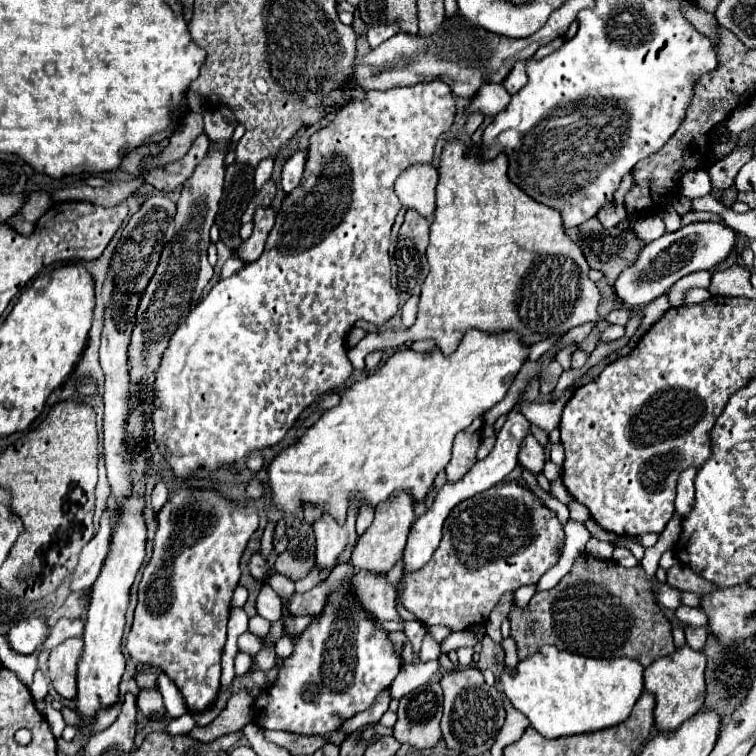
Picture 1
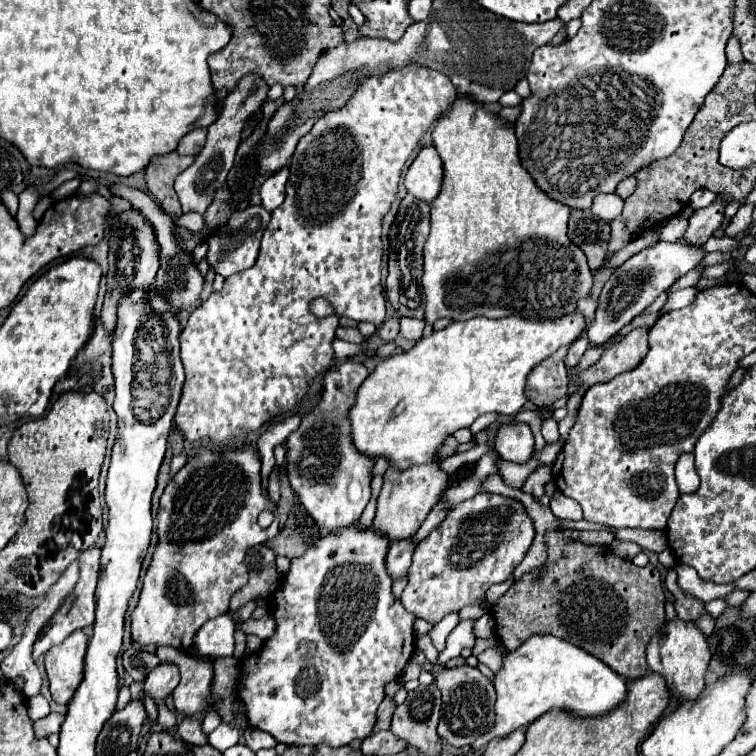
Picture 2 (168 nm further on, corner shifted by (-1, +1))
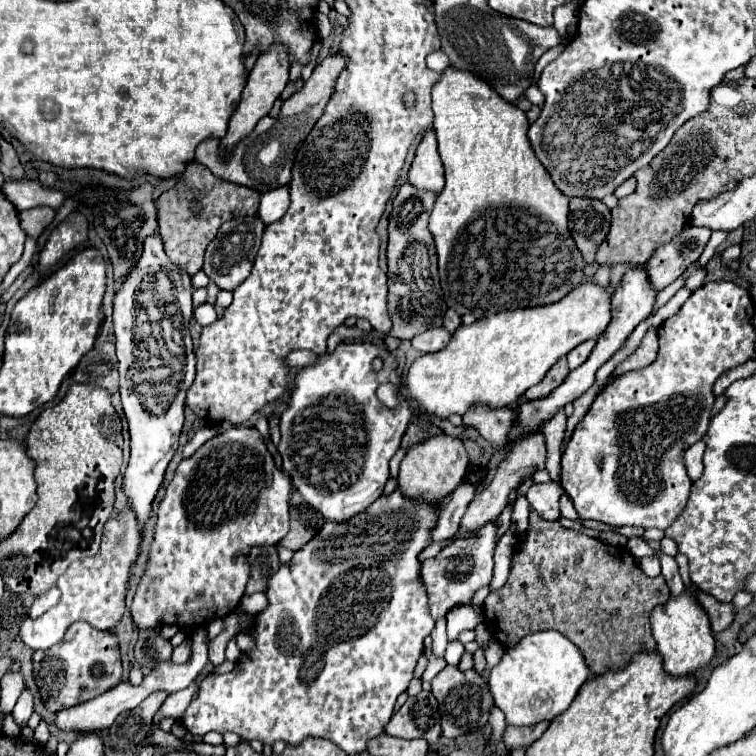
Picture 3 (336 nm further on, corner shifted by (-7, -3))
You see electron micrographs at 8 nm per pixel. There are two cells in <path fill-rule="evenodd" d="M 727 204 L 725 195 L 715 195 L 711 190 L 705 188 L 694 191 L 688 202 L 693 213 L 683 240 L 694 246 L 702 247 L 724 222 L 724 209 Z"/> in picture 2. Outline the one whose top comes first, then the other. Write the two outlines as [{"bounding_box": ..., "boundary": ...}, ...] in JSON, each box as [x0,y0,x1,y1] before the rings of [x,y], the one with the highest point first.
[{"bounding_box":[688,188,717,211],"boundary":[[[700,188],[693,192],[688,205],[692,207],[693,211],[704,209],[705,206],[711,205],[715,201],[717,195],[711,190]]]},{"bounding_box":[683,195,728,247],"boundary":[[[717,195],[711,205],[705,206],[704,209],[693,211],[683,240],[694,246],[702,247],[724,222],[724,209],[727,204],[728,201],[725,195]]]}]

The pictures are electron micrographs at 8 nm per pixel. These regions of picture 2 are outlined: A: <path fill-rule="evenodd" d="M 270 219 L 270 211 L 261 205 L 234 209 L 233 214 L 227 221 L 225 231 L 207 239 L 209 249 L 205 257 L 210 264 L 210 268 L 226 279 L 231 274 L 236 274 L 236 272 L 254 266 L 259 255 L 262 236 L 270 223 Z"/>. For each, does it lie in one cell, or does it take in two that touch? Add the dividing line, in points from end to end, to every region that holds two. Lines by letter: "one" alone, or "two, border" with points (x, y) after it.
A: one

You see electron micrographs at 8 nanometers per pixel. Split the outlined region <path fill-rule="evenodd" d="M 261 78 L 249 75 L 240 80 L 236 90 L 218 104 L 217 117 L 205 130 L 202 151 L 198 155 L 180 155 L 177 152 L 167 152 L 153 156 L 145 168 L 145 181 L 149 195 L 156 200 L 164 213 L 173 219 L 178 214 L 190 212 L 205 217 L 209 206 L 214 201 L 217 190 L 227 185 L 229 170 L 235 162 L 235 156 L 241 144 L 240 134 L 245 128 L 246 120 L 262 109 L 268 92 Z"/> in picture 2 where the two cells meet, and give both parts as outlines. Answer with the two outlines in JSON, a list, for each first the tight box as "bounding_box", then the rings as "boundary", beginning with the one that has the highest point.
[{"bounding_box":[174,75,268,217],"boundary":[[[249,75],[242,78],[236,90],[229,92],[228,96],[218,104],[216,120],[211,122],[205,130],[202,151],[195,155],[194,163],[181,172],[174,183],[183,214],[193,212],[205,217],[217,190],[227,185],[229,170],[234,165],[235,156],[241,144],[240,134],[245,128],[246,120],[262,109],[268,89],[268,85],[261,78]]]},{"bounding_box":[145,151,195,219],"boundary":[[[173,151],[153,156],[145,168],[149,195],[156,200],[156,204],[169,215],[170,219],[183,213],[174,188],[176,178],[192,165],[194,160],[195,155],[184,156]]]}]

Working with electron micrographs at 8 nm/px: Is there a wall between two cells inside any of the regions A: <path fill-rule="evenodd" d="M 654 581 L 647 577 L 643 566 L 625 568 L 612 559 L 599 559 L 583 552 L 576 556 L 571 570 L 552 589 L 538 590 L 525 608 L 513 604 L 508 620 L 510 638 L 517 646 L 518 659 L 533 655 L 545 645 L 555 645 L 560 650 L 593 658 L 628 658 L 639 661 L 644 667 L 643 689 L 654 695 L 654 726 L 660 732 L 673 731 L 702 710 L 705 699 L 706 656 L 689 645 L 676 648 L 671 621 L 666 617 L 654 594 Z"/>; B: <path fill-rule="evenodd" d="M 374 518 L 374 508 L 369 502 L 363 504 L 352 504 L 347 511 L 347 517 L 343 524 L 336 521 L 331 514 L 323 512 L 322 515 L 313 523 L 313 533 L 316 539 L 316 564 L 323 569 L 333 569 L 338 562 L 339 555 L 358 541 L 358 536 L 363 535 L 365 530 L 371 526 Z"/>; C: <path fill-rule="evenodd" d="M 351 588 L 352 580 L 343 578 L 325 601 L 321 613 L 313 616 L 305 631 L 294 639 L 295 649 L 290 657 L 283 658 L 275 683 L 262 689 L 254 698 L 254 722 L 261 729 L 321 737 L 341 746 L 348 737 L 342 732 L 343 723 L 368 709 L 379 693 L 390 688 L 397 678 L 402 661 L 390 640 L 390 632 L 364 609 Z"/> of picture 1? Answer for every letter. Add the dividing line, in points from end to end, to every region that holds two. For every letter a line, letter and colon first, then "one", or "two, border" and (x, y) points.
A: two, border (676, 648), (668, 654), (655, 658), (644, 668)
B: two, border (359, 505), (355, 519), (355, 532), (358, 535)
C: one

